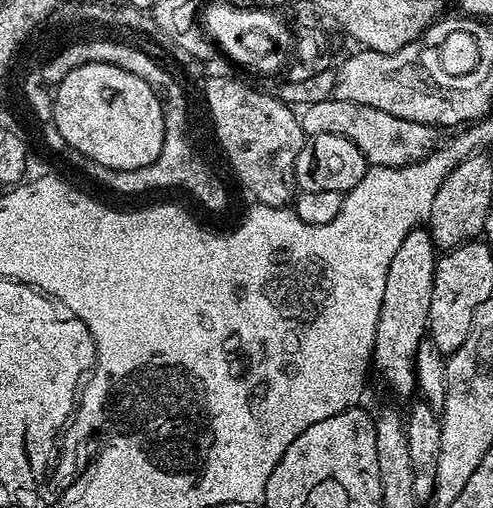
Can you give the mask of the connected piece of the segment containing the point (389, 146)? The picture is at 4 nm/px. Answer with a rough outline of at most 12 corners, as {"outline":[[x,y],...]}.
{"outline":[[334,98],[306,105],[304,135],[343,135],[368,165],[400,168],[441,140],[421,122]]}

